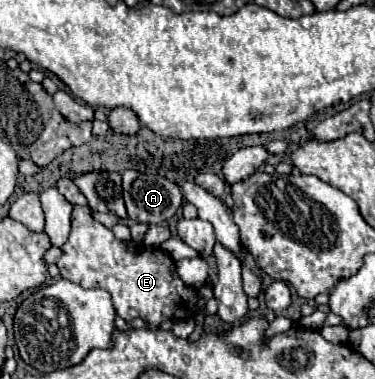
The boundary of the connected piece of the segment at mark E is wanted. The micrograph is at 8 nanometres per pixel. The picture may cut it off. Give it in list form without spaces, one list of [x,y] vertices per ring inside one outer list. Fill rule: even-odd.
[[[74,206],[72,232],[68,242],[62,246],[58,268],[62,278],[76,282],[82,288],[102,288],[110,292],[118,316],[126,322],[140,316],[148,320],[154,330],[170,318],[182,320],[196,314],[198,292],[180,282],[174,260],[160,248],[140,248],[140,252],[124,250],[124,244],[114,236],[114,232],[92,216],[90,206]]]

